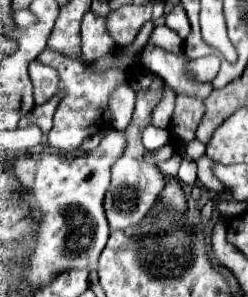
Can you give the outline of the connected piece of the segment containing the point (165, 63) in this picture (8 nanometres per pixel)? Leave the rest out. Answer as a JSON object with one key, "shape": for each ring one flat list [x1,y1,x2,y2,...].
{"shape":[[146,45,138,63,142,63,142,67,146,67,150,73,154,75,162,75,162,79,176,91,176,93,188,93,188,95,196,95,198,99,204,99,210,91,212,85,210,83,196,83,186,75,186,57,184,53,168,53,164,49]]}

